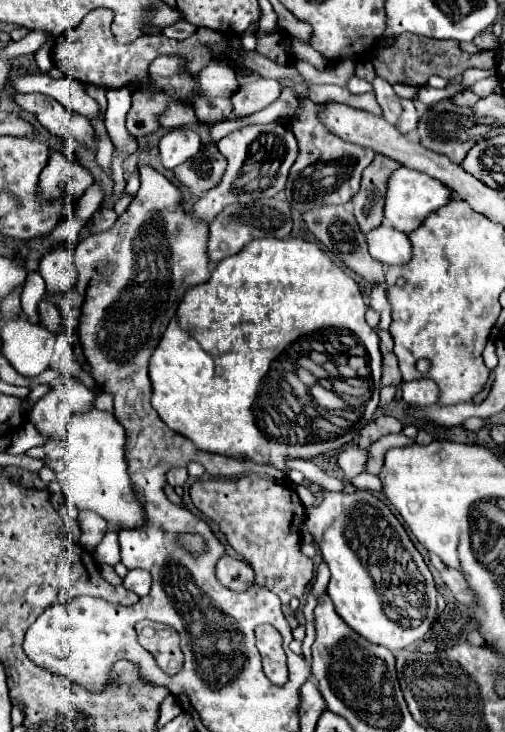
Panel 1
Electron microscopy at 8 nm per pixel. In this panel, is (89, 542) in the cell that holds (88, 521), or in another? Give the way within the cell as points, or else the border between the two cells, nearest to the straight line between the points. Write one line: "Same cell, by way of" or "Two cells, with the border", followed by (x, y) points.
Same cell, by way of (95, 531)

